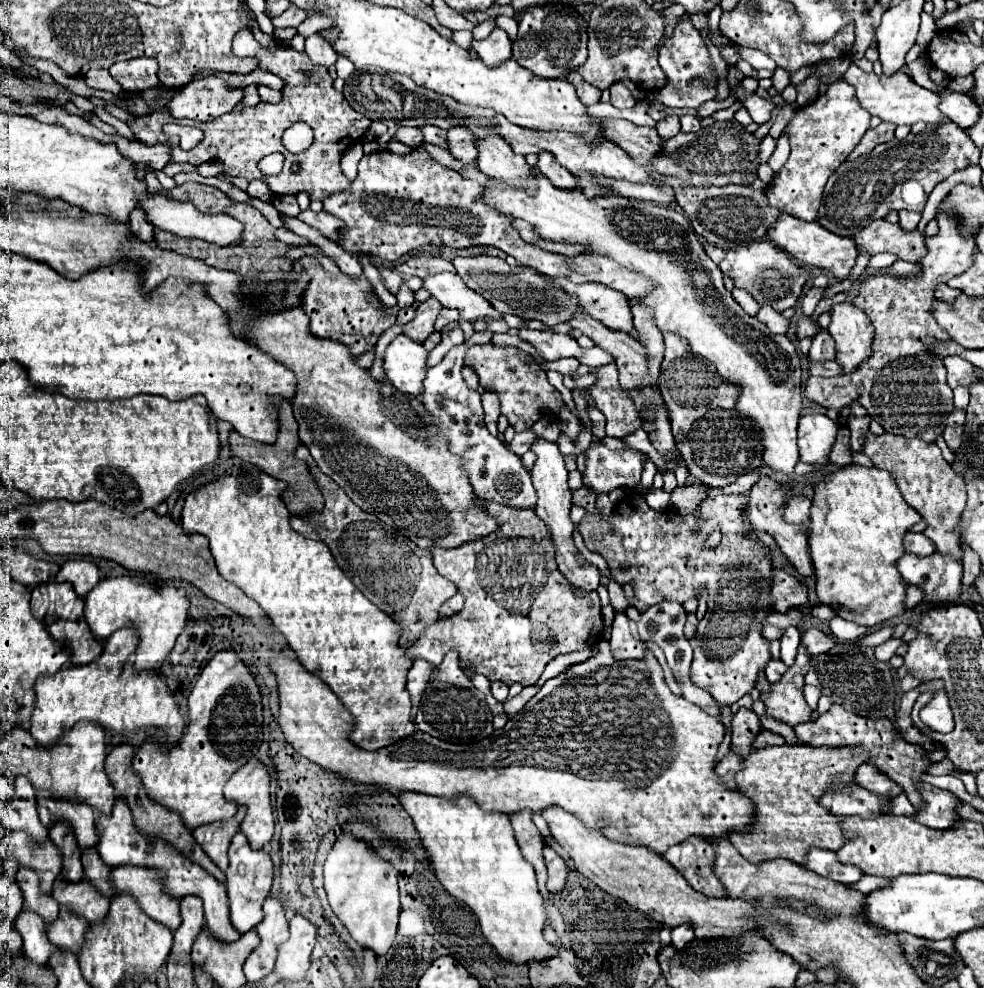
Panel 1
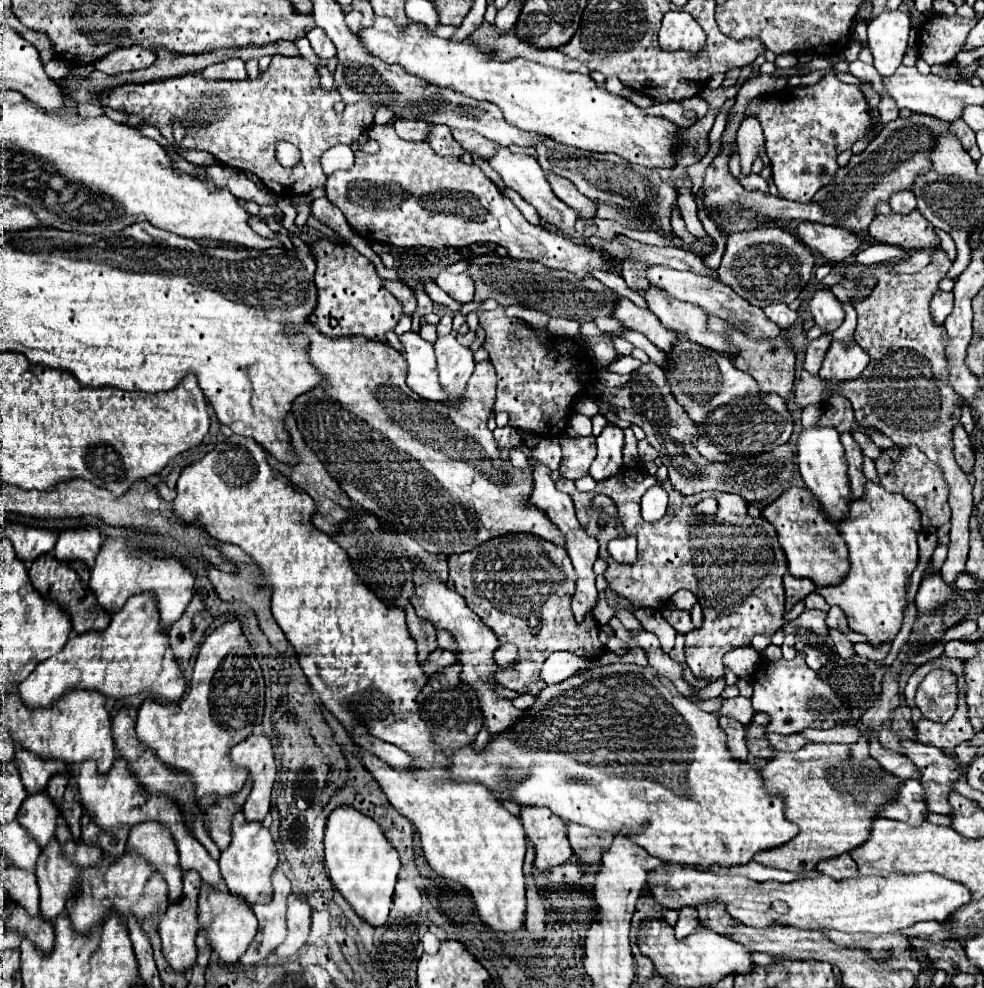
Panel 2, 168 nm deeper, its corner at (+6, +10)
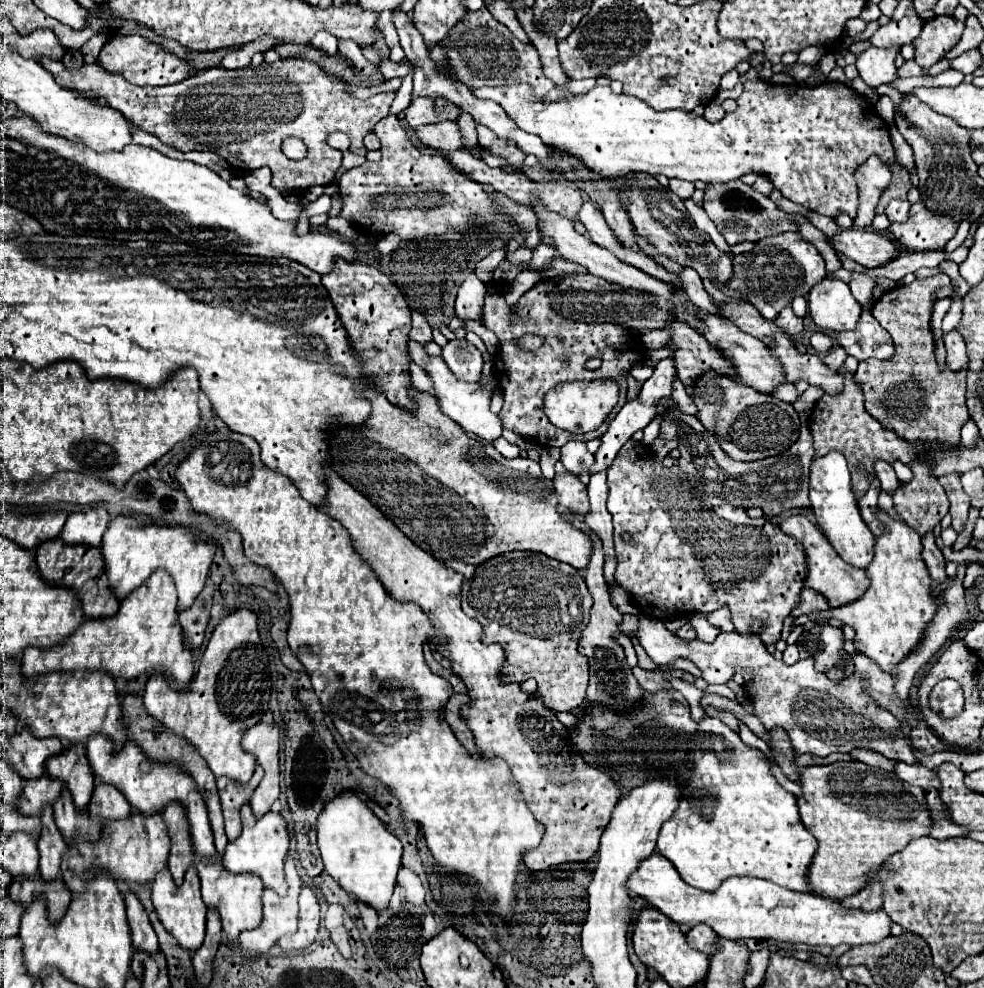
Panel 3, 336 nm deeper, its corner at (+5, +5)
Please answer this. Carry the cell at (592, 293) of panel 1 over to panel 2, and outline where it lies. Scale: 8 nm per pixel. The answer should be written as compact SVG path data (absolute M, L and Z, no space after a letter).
M620 298L614 302L612 318L616 318L622 326L644 334L654 346L658 346L664 352L670 350L670 342L674 342L674 338L678 338L678 334L674 334L672 330L666 330L658 322L658 318L654 314L650 314L650 310L638 308L628 298Z

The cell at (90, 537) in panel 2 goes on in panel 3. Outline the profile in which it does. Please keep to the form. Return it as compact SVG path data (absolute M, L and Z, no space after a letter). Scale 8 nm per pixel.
M101 505L83 509L83 511L75 511L69 515L59 537L65 543L87 543L87 545L99 547L109 519L111 517L109 517L107 509Z

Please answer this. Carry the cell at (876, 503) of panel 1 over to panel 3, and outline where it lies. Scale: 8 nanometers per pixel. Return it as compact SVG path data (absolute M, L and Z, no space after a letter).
M877 511L877 517L889 527L887 533L883 533L881 537L877 537L875 541L875 559L873 563L867 567L867 575L871 581L871 587L867 589L867 593L863 595L863 599L849 603L847 607L837 607L837 609L829 609L825 613L817 613L811 619L829 619L835 617L845 625L851 625L857 635L855 635L855 647L857 653L863 653L865 657L873 659L885 673L895 675L895 667L919 645L919 641L923 639L925 627L933 621L933 615L937 613L937 603L931 595L931 577L929 571L921 559L921 537L917 535L917 531L911 531L911 527L907 527L907 523L903 521L895 521L891 519L885 511Z

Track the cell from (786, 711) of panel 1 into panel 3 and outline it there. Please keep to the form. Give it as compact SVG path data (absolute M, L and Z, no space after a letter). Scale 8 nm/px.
M639 617L641 627L637 639L647 655L659 665L671 665L677 659L689 659L699 667L701 677L708 684L725 684L735 673L743 675L747 683L753 715L765 725L767 731L783 727L793 743L797 755L811 753L827 757L831 753L851 753L853 749L869 749L881 753L891 761L919 763L913 755L911 741L905 739L899 719L883 709L869 693L865 693L865 675L853 673L851 677L833 683L827 675L815 671L813 659L801 659L795 665L777 661L757 635L721 633L711 645L699 639L683 641L665 629L663 621Z

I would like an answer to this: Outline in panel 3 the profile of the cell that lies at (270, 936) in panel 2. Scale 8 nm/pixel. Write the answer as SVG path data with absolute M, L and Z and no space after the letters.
M289 855L285 859L285 879L287 879L287 885L289 885L289 891L285 897L277 895L275 891L271 889L265 889L263 893L263 921L257 929L251 929L251 931L243 931L239 935L239 941L241 941L241 949L243 953L247 955L263 955L267 953L283 935L293 935L297 931L297 919L299 919L299 893L301 893L301 877L295 869L295 861L293 857Z

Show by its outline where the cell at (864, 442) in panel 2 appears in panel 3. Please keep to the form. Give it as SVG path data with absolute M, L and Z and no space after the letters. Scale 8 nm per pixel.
M879 461L879 463L875 465L875 471L877 471L877 479L881 481L881 489L883 489L885 493L893 495L895 489L897 489L897 485L899 485L899 479L897 479L893 467L891 467L889 463L885 463L885 461Z

